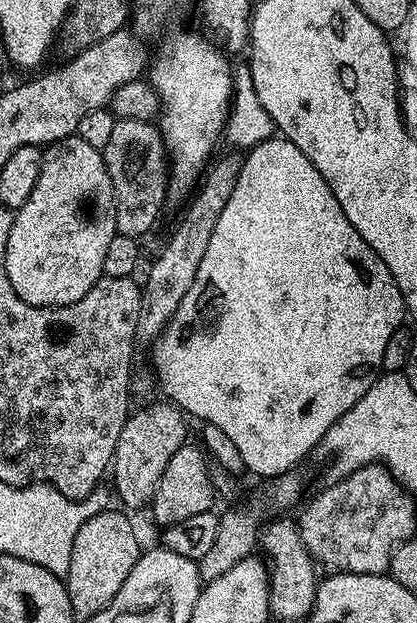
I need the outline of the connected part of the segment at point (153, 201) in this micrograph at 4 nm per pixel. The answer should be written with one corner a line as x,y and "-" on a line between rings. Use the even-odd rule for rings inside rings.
117,119
115,130
103,149
107,173
111,177
111,185
115,193
115,213
117,214
117,233
140,240
157,223
161,210
165,207
165,195
170,194
169,177
171,160
165,150
165,139
161,136
161,128
156,122
135,121
134,119

